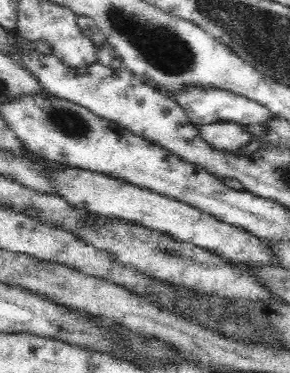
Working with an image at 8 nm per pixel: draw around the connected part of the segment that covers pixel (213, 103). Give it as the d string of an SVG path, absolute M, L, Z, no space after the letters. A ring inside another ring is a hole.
M141 76L141 80L147 85L153 87L153 89L175 99L175 103L185 111L187 117L194 125L204 125L207 123L215 123L219 121L236 122L237 124L263 124L266 120L271 118L271 111L268 111L261 104L249 100L247 97L233 94L227 90L221 90L219 88L205 88L204 86L187 86L183 90L164 90L158 84L155 84L148 76Z

